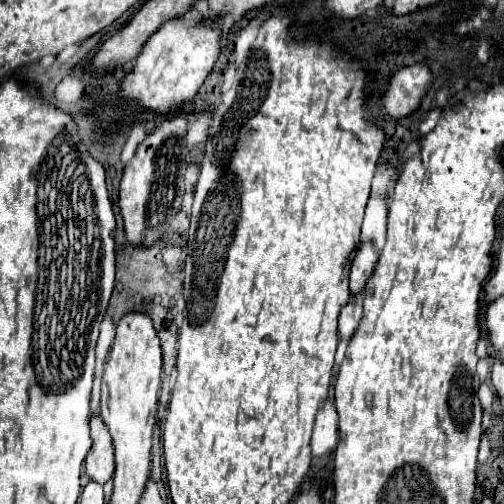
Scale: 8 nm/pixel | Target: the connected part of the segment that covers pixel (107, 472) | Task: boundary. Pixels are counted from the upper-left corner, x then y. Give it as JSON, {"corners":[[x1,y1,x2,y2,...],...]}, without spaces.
{"corners":[[91,417,91,439,93,439,93,447,85,459,85,471,95,483,103,485,113,477,115,463,113,463,111,437,101,417]]}

